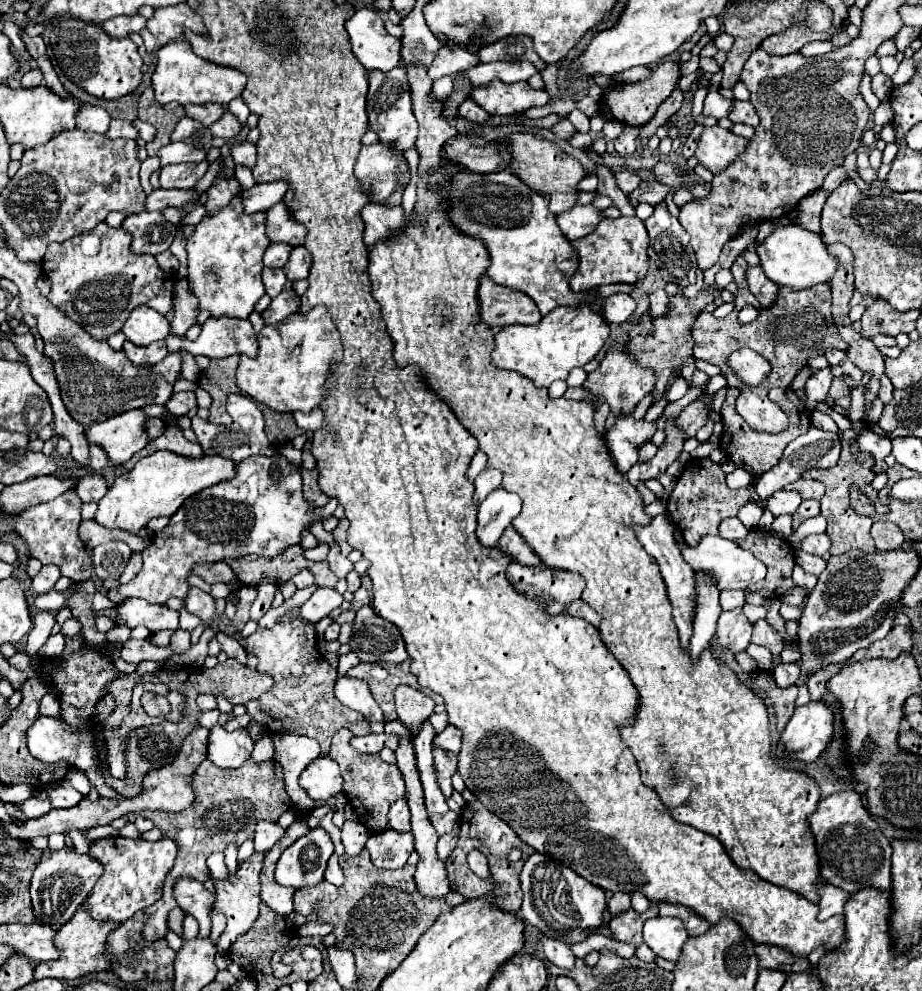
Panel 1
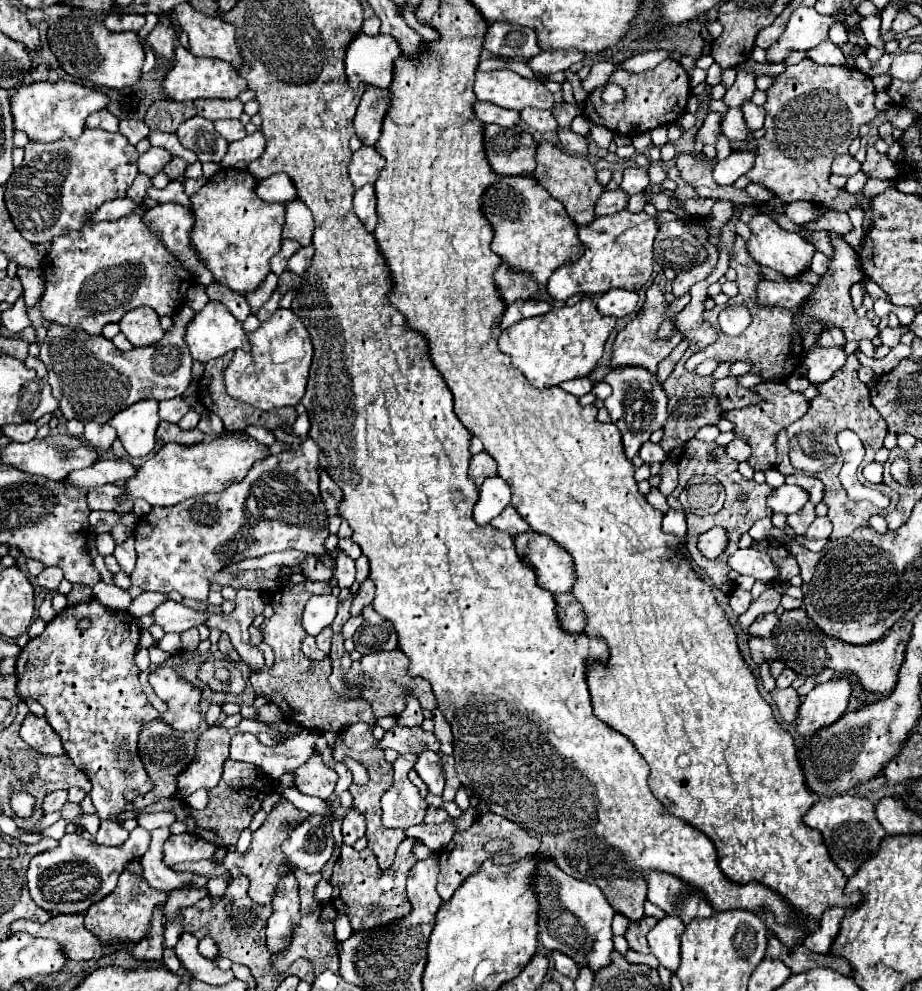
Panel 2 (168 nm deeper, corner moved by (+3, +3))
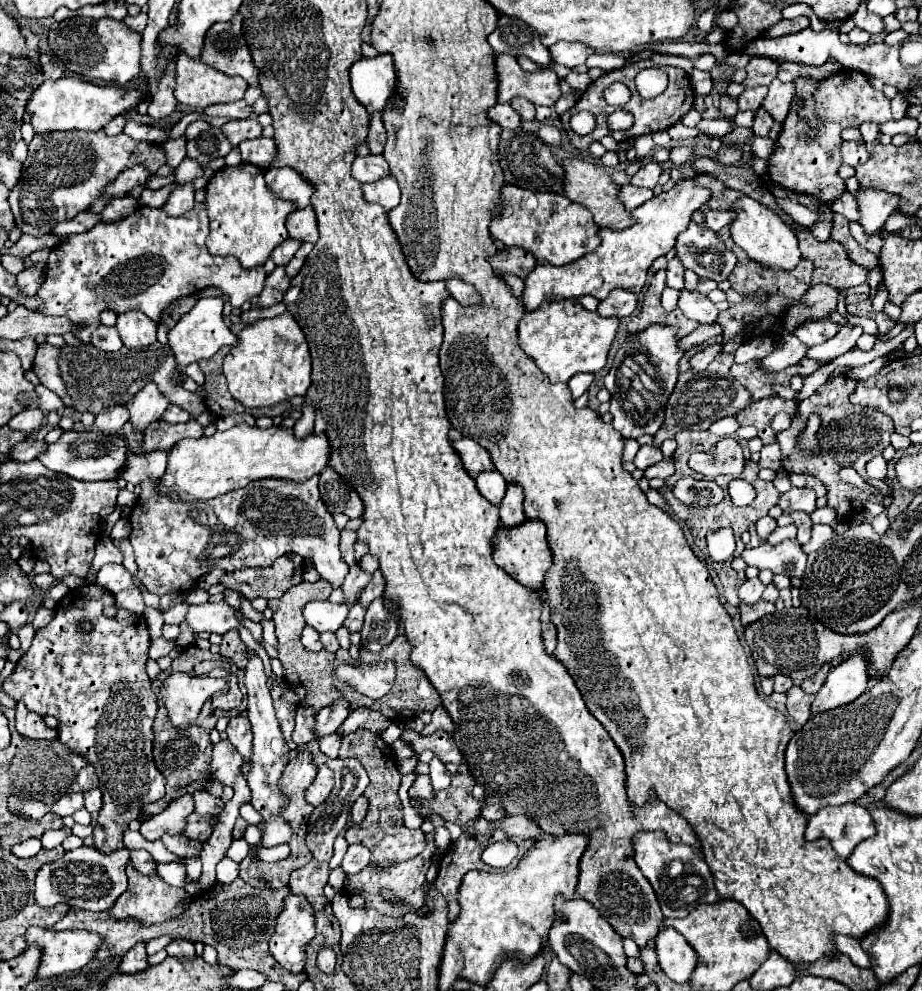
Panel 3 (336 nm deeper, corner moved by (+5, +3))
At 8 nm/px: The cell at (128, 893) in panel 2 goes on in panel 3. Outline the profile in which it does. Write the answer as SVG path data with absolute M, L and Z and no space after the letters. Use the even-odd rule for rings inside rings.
M130 864L126 866L126 874L128 874L128 890L124 892L124 896L118 898L118 902L114 904L114 908L110 910L112 916L118 916L118 918L136 918L136 920L142 920L144 924L158 924L158 922L166 922L166 920L172 920L176 916L180 916L192 896L188 896L188 892L184 888L174 888L170 884L166 884L160 876L144 876L140 872L136 872L134 868L130 868Z

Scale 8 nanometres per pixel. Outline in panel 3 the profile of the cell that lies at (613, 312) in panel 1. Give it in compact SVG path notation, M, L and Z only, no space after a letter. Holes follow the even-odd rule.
M614 290L614 292L610 292L610 296L606 300L602 300L598 304L598 314L624 318L624 316L630 316L634 312L636 302L638 302L636 294L626 292L626 290Z

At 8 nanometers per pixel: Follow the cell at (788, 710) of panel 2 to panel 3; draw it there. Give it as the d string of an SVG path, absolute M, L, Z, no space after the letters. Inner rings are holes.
M792 686L790 692L786 692L786 696L788 696L788 712L790 712L790 716L798 724L806 724L810 720L810 716L812 716L814 696L812 694L806 694L798 686Z

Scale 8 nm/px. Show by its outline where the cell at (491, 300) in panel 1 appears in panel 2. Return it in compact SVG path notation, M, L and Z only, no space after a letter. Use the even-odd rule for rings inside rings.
M500 264L494 272L496 292L504 300L506 306L518 302L518 300L536 300L538 288L534 280L528 280L528 276L520 276L520 272L512 272L506 264Z

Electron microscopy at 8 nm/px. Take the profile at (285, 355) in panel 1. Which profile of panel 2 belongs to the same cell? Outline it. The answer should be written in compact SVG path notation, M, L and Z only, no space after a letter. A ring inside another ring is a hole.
M280 308L256 332L250 332L248 340L252 350L236 350L230 366L226 368L226 392L260 410L296 406L304 396L314 356L312 340L302 320L292 310Z

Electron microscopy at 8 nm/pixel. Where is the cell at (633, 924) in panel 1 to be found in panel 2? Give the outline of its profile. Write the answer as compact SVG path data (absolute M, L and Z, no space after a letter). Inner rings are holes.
M644 916L640 918L638 922L630 922L624 938L628 942L628 946L640 954L648 954L650 948L648 948L648 942L646 942L646 934L648 934L648 928L652 928L652 924L656 924L656 918L654 916Z

